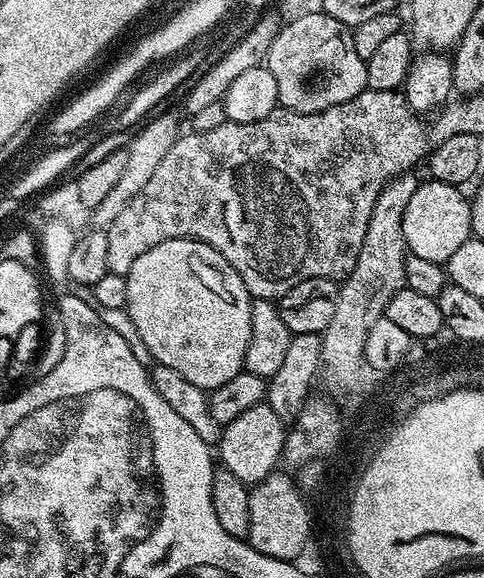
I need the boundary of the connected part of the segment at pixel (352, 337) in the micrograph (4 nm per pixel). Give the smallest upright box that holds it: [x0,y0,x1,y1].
[322,173,421,365]

